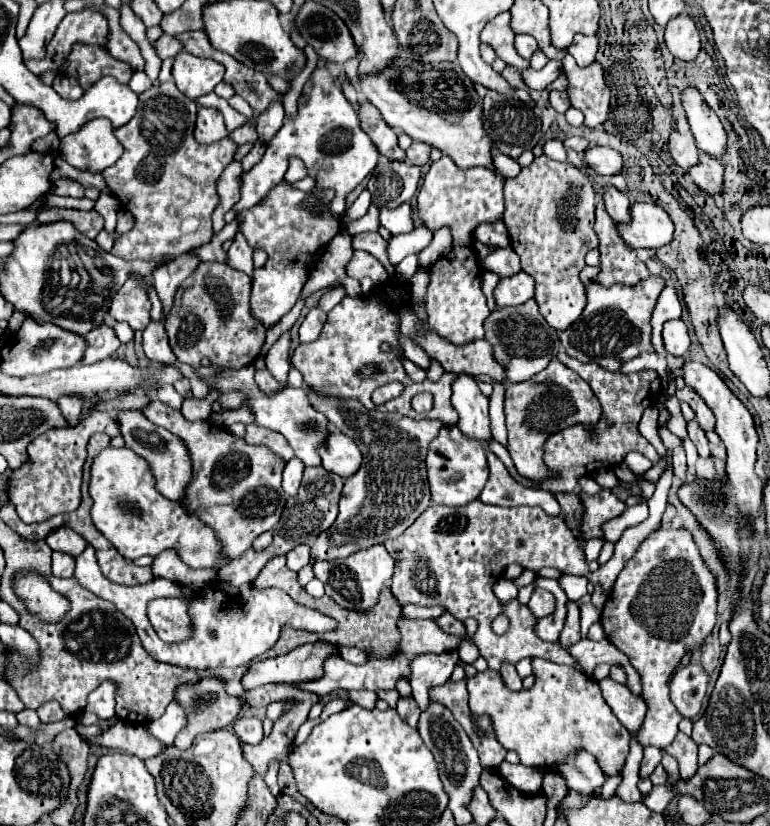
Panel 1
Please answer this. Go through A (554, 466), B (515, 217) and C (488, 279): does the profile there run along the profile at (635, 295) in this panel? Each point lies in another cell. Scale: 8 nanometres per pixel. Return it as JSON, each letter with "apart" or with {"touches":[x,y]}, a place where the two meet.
{"A":{"touches":[589,362]},"B":{"touches":[580,313]},"C":"apart"}

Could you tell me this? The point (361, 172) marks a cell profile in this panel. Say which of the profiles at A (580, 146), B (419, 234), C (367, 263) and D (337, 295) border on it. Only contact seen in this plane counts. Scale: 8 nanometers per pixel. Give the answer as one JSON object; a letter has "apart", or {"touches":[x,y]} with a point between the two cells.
{"A":"apart","B":"apart","C":"apart","D":"apart"}

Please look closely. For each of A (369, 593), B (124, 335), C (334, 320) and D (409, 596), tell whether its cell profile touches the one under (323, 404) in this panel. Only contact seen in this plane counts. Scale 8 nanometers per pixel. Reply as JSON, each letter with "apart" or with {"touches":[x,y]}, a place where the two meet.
{"A":{"touches":[349,554]},"B":"apart","C":{"touches":[378,409]},"D":{"touches":[410,525]}}

